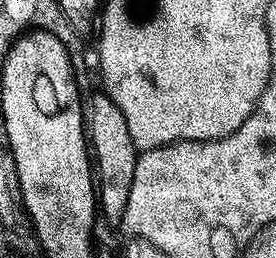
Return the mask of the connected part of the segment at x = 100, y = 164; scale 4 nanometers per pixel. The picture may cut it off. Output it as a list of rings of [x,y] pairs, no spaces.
[[[105,91],[96,92],[89,97],[91,100],[88,100],[84,128],[88,133],[92,168],[96,173],[96,200],[100,205],[100,212],[118,226],[122,224],[122,215],[128,206],[128,194],[132,194],[132,178],[136,174],[136,162],[140,153],[132,142],[132,134],[128,134],[128,122],[124,122],[120,106],[116,106],[116,102],[112,102],[112,98]]]

